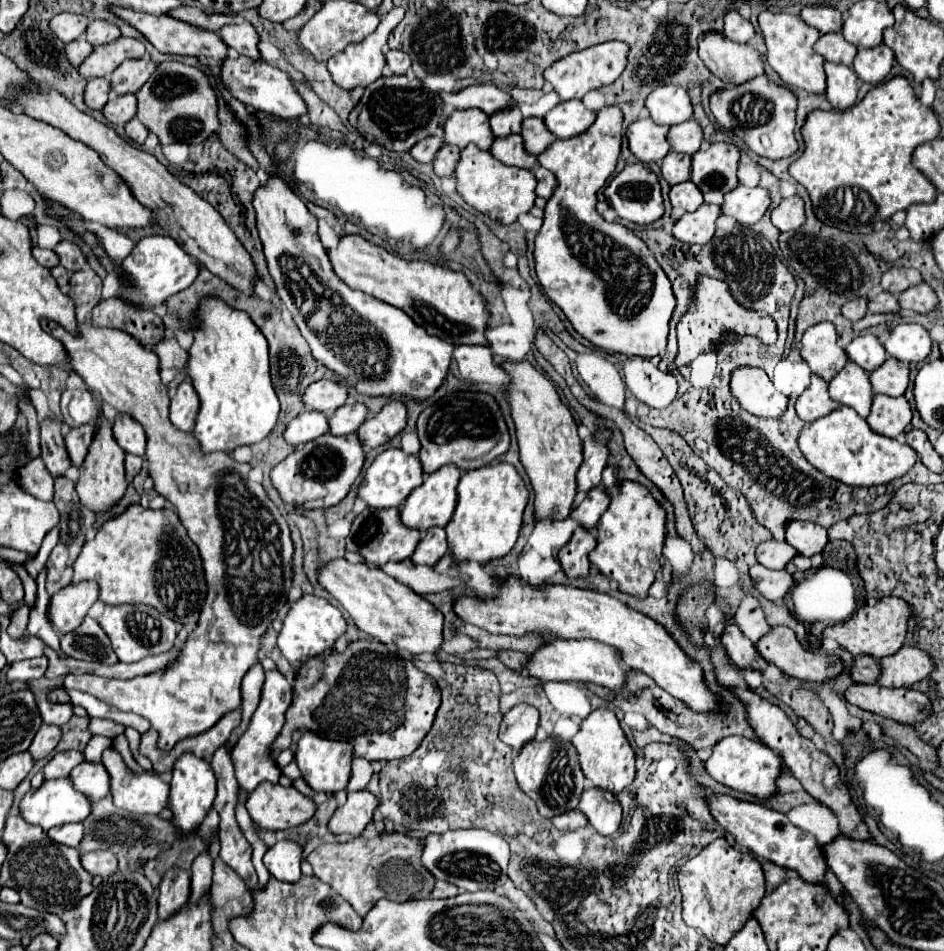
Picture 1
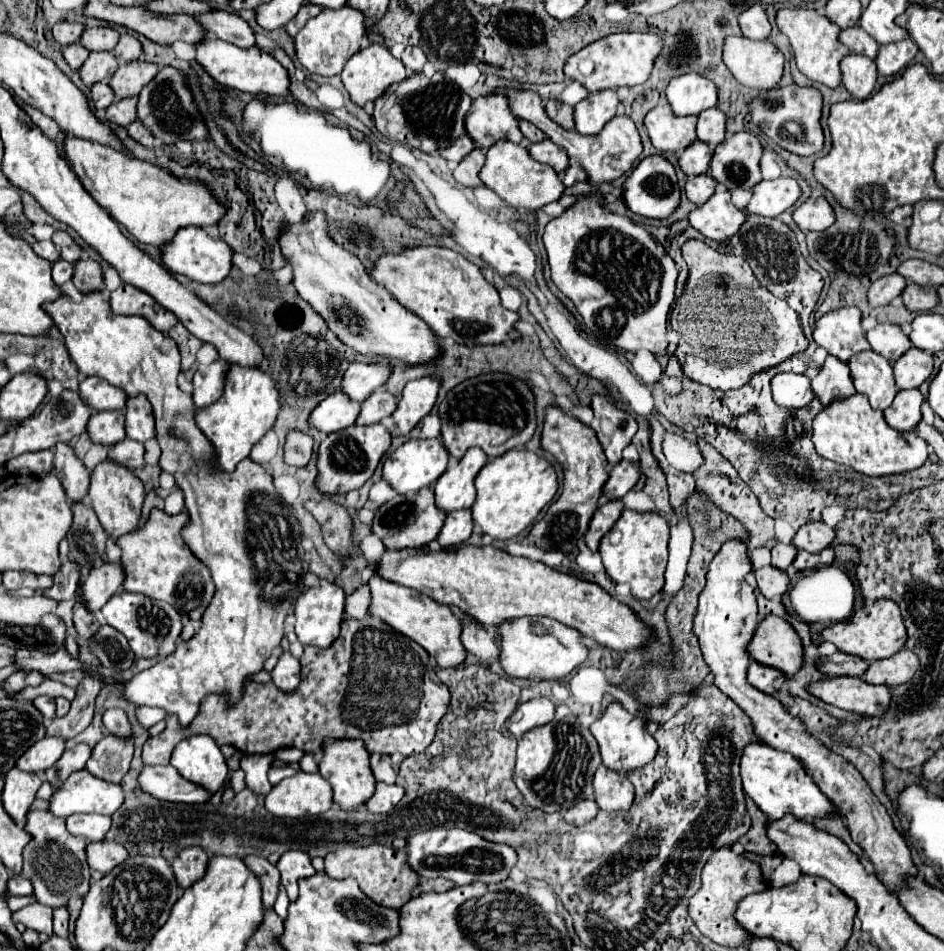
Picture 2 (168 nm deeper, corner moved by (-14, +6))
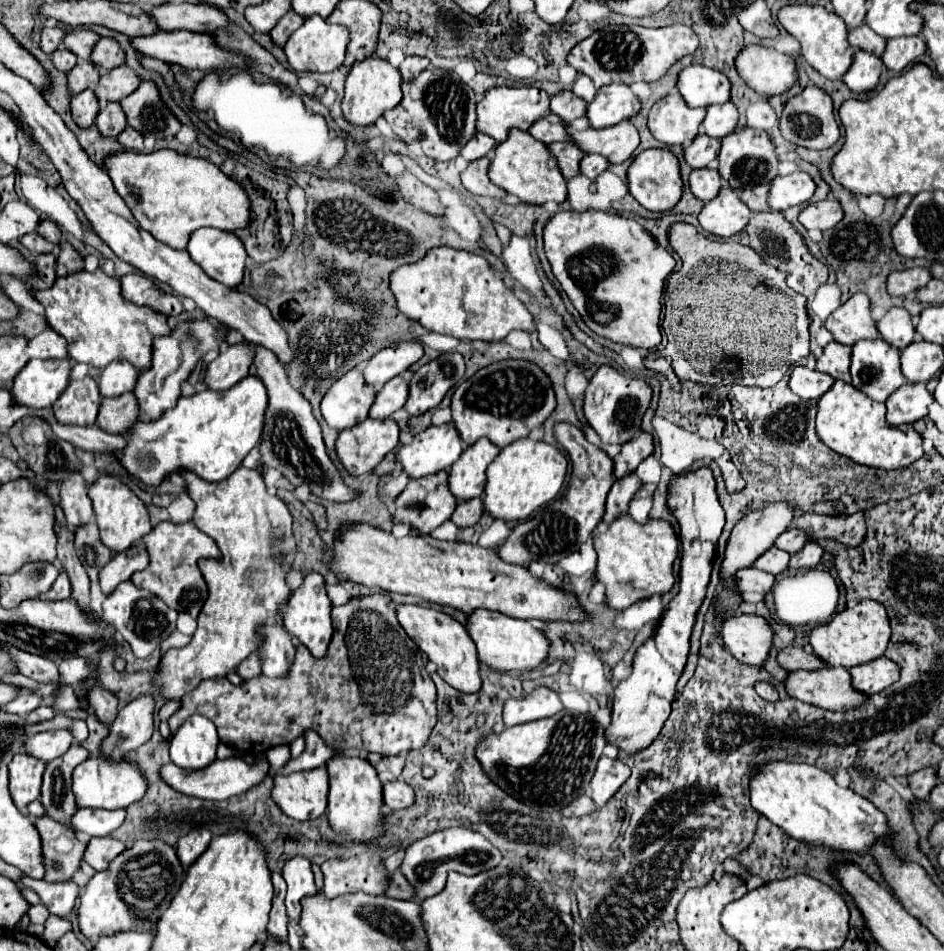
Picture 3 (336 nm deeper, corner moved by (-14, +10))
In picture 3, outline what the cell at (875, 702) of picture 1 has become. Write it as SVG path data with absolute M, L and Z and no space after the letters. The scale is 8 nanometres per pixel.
M822 668L812 672L796 670L788 674L784 688L790 698L824 710L850 710L866 700L864 694L858 694L852 688L846 668Z

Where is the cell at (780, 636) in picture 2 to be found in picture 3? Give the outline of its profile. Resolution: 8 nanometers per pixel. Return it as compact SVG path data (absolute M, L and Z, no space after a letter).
M732 614L722 622L720 640L736 660L760 666L772 648L772 628L762 616Z

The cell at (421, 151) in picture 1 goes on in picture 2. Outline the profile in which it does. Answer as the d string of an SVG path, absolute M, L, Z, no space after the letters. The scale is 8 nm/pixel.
M462 134L462 138L458 138L458 142L450 144L446 150L442 150L440 156L448 162L460 162L470 150L474 150L474 142L468 134Z

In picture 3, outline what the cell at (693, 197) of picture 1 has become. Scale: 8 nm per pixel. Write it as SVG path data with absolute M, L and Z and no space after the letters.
M700 168L690 174L692 194L704 202L710 202L720 192L720 174L716 168Z

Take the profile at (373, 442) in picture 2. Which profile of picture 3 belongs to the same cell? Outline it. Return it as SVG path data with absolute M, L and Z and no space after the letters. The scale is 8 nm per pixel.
M366 418L340 432L336 442L338 458L352 476L362 476L372 472L382 458L398 446L398 434L400 428L392 418Z

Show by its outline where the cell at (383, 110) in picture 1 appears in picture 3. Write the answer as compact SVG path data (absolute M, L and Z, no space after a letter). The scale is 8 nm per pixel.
M428 68L410 82L402 82L404 98L394 108L384 112L392 130L402 136L406 144L418 146L426 156L446 162L460 154L462 146L476 134L476 96L460 78L450 78L440 68Z

